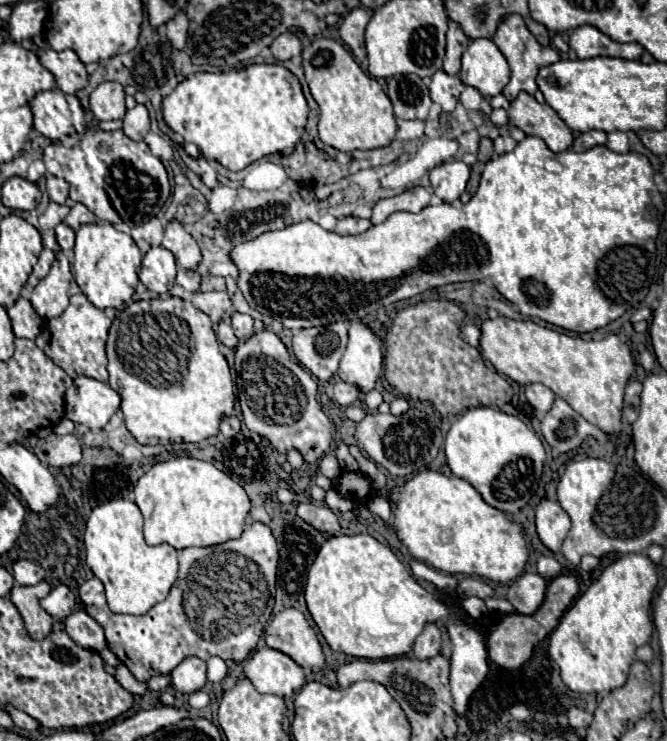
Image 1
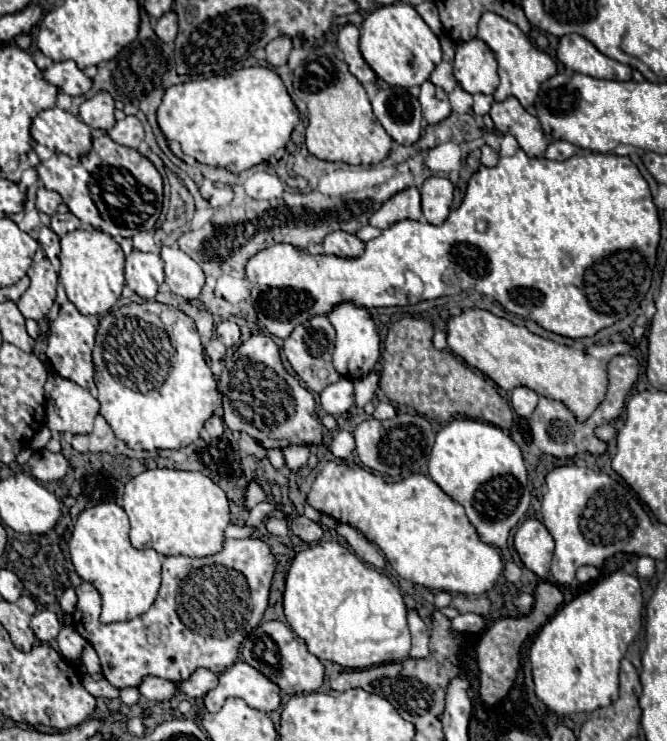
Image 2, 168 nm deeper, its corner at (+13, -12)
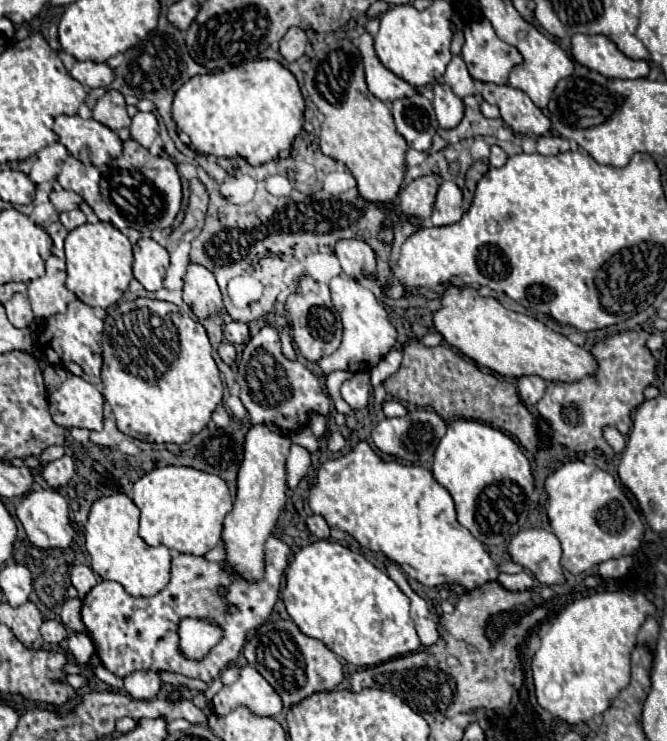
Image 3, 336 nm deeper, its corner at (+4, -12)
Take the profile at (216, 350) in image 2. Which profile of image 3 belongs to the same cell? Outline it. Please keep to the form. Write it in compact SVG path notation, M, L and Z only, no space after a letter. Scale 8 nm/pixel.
M222 342L220 346L218 346L218 354L220 354L220 358L226 362L226 364L234 364L234 360L236 360L237 352L236 348L230 342Z

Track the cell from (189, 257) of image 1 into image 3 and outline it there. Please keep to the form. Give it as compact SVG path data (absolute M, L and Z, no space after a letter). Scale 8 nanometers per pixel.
M198 264L188 266L184 278L184 302L200 320L208 316L216 316L224 308L222 294L210 270Z

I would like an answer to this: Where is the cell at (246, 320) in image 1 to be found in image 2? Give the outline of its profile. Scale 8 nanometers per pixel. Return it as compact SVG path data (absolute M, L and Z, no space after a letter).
M223 320L217 324L217 338L225 344L225 346L239 346L241 344L240 340L241 332L239 326L231 320Z

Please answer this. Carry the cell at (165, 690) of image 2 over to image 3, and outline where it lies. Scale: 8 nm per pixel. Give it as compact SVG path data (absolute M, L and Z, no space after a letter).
M136 670L124 678L124 688L132 698L140 700L150 700L158 694L160 690L160 678L156 672L150 670Z

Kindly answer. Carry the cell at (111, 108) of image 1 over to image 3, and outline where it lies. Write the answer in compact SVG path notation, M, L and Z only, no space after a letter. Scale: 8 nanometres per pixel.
M108 90L94 106L94 120L102 122L104 126L108 126L112 130L128 128L130 116L126 112L124 96L118 90Z

